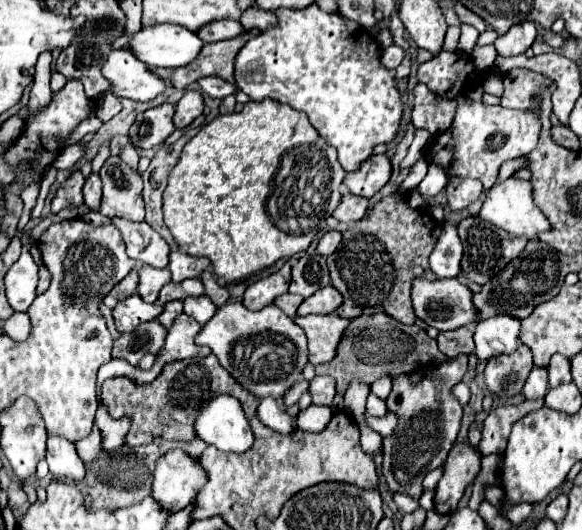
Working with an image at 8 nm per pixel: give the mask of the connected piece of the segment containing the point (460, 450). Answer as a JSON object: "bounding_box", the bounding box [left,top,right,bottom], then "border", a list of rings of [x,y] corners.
{"bounding_box":[435,444,481,514],"border":[[[455,444],[443,466],[443,476],[435,488],[435,512],[453,514],[465,488],[477,478],[481,454],[469,444]]]}

